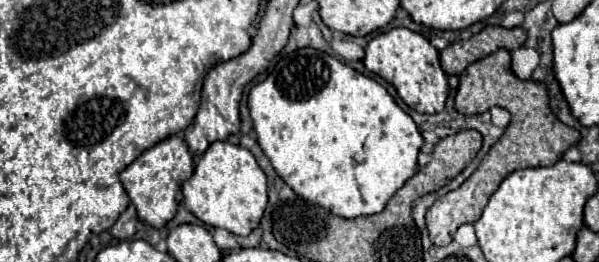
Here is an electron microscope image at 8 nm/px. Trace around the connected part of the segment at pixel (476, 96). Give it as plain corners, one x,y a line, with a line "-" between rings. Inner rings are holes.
500,48
498,52
476,60
460,74
460,88
454,98
454,106
460,114
472,116
478,112
486,112
492,106
502,106
512,114
512,120
504,132
504,136
490,148
488,156
482,160
478,170
458,188
444,196
440,196
434,206
426,214
426,224
430,238
436,246
444,246
452,242
454,232
460,224
476,222
482,214
482,208
488,204
490,196
496,192
500,182
512,174
514,170
522,168
536,168
536,166
552,166
562,158
562,154
572,146
578,144
580,132
562,124
556,114
550,110
548,90
544,82
534,80
520,80
510,68
510,52

